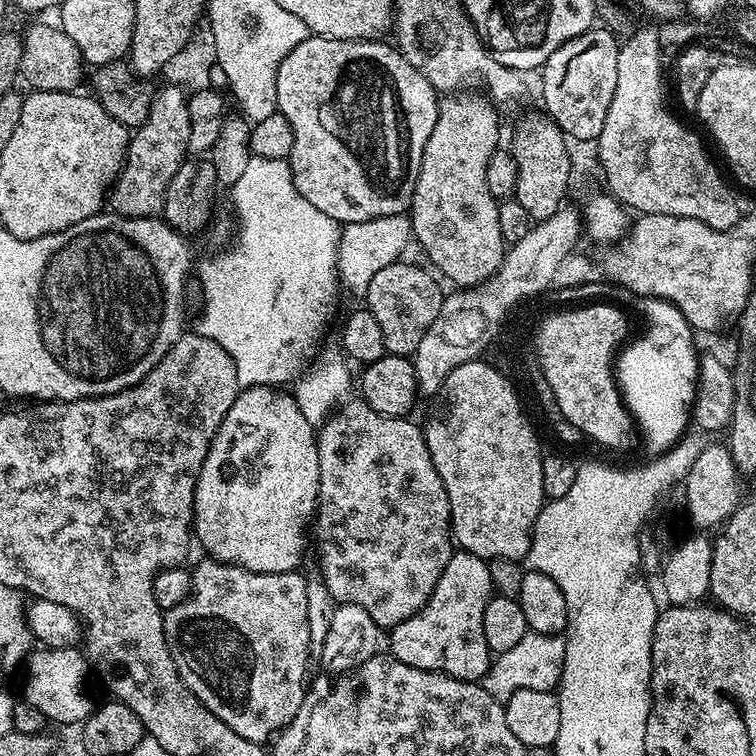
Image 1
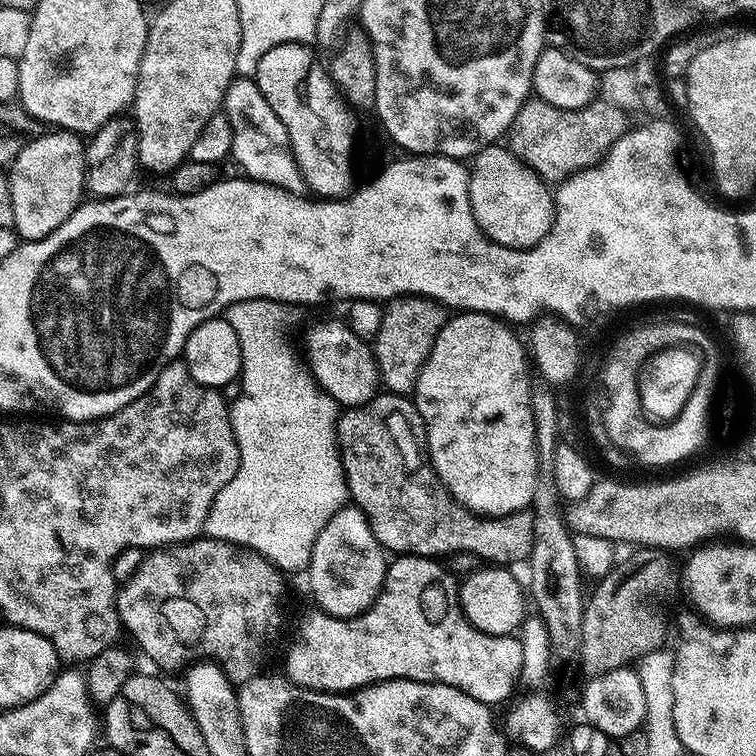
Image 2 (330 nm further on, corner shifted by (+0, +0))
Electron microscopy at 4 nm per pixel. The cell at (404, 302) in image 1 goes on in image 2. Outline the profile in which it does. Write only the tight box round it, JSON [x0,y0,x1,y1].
[370,296,445,394]

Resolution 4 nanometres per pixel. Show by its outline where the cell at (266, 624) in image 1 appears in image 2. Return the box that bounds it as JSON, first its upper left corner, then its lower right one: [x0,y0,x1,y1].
[116,538,284,685]

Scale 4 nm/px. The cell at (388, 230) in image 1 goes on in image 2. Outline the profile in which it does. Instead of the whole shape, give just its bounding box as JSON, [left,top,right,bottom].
[203,300,350,574]

